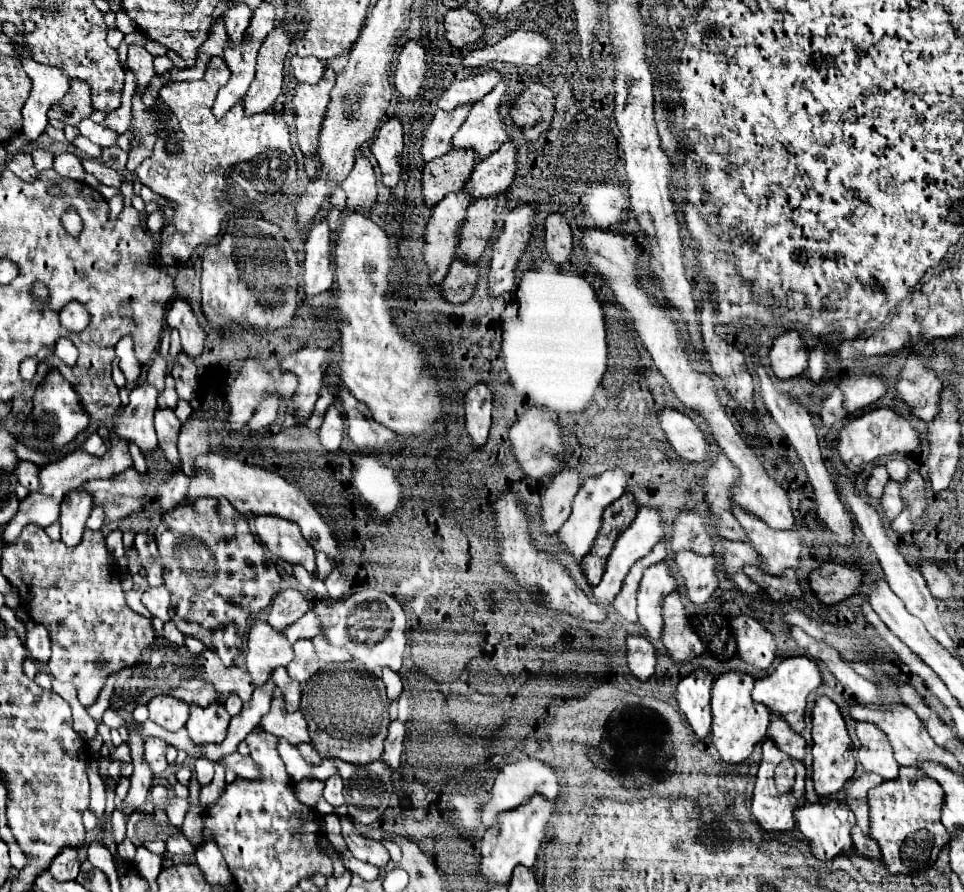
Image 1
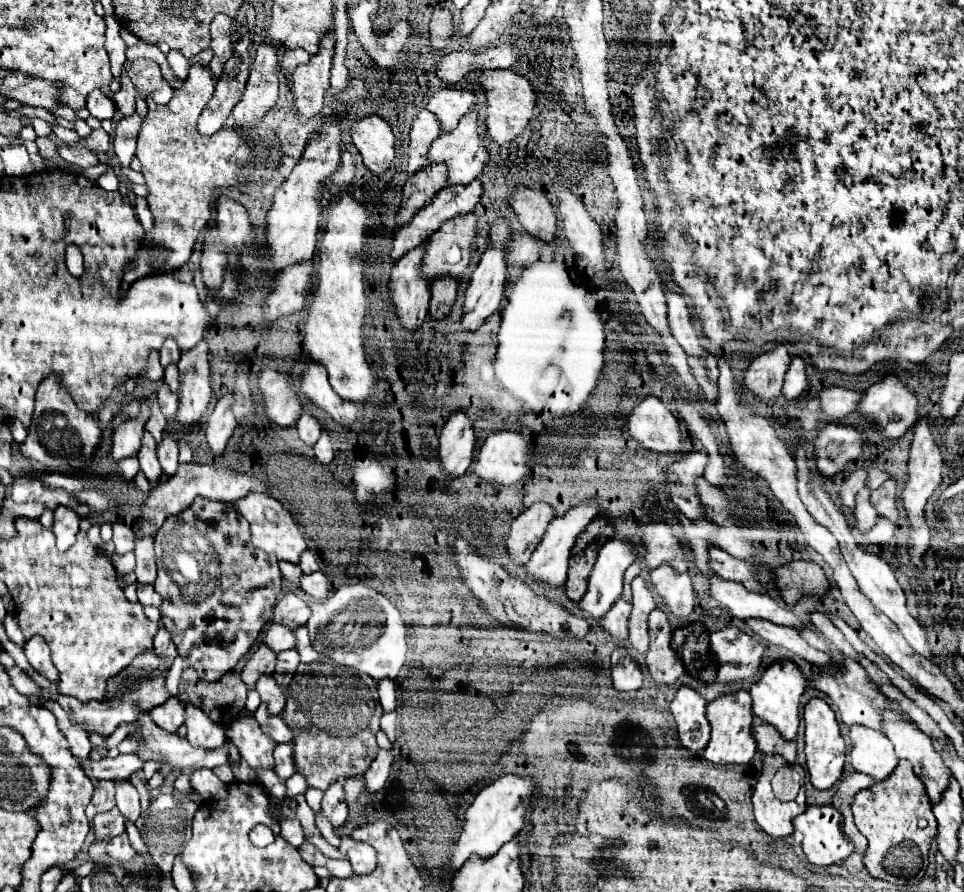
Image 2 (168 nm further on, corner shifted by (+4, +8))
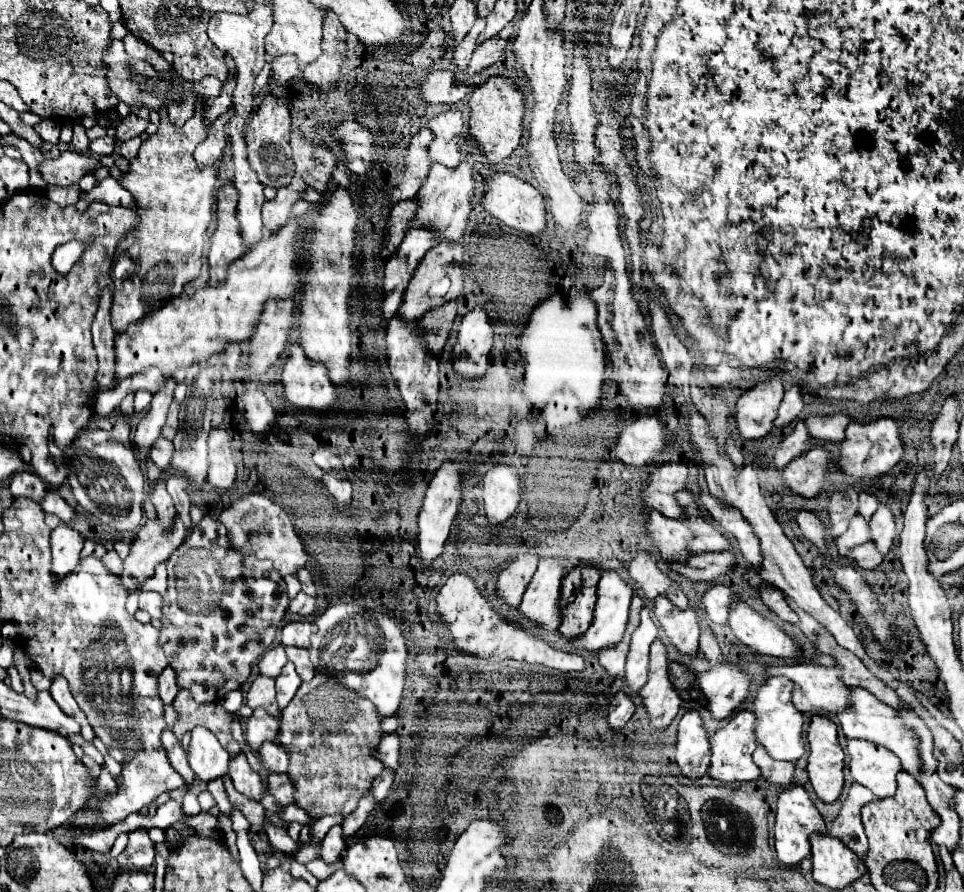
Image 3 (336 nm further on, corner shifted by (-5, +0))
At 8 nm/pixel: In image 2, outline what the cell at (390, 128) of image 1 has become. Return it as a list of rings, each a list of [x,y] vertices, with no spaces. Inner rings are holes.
[[[369,115],[353,123],[351,137],[371,173],[379,175],[389,169],[395,157],[395,137],[389,121],[379,115]]]

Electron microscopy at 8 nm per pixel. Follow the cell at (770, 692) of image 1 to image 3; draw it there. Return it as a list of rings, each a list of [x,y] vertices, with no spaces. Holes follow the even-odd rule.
[[[772,677],[758,689],[758,693],[752,701],[754,715],[756,715],[754,733],[756,733],[758,745],[762,745],[766,749],[766,753],[772,755],[772,759],[790,761],[790,763],[798,761],[804,755],[804,741],[802,741],[804,715],[792,703],[792,689],[794,689],[794,685],[786,677]]]

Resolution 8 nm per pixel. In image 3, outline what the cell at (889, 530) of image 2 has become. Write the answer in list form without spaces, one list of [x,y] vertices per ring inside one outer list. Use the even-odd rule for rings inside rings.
[[[864,543],[859,545],[844,555],[850,563],[854,563],[857,566],[864,569],[873,569],[878,567],[884,560],[879,551],[876,551],[876,547],[872,543]],[[868,561],[868,563],[866,563]],[[874,561],[874,563],[872,563]]]

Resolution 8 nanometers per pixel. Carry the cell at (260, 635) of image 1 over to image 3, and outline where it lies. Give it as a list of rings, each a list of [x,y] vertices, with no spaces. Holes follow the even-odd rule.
[[[256,677],[250,691],[246,693],[246,705],[256,709],[256,707],[272,707],[276,703],[276,687],[274,687],[274,679],[270,677]]]

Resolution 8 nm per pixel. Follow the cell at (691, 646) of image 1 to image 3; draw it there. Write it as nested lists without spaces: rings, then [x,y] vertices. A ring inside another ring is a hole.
[[[660,639],[652,643],[650,649],[650,667],[648,667],[648,683],[642,687],[642,707],[648,713],[652,729],[666,729],[680,709],[680,697],[668,679],[668,659],[666,649]]]

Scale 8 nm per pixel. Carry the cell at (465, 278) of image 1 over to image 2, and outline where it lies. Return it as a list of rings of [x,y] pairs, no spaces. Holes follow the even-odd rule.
[[[443,277],[435,279],[431,285],[431,303],[429,303],[429,315],[435,319],[443,319],[451,313],[453,303],[457,299],[459,281],[455,277]]]

